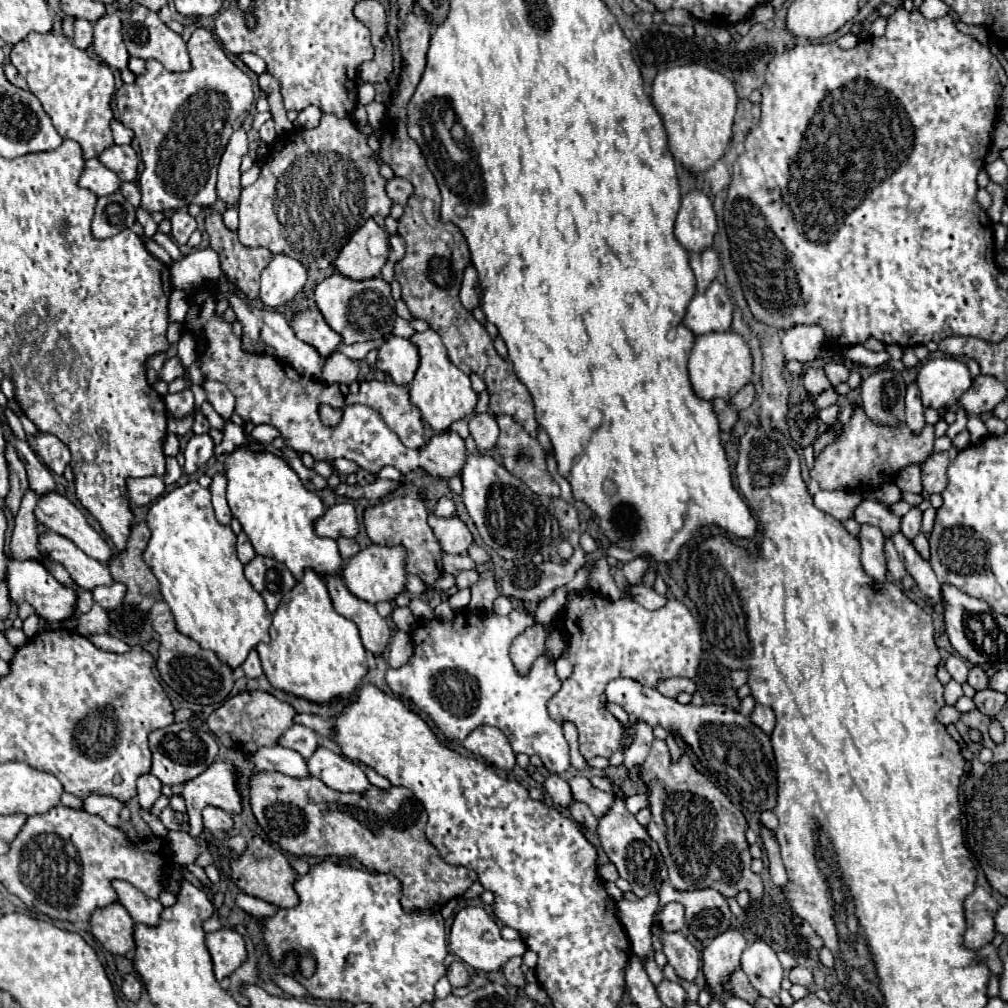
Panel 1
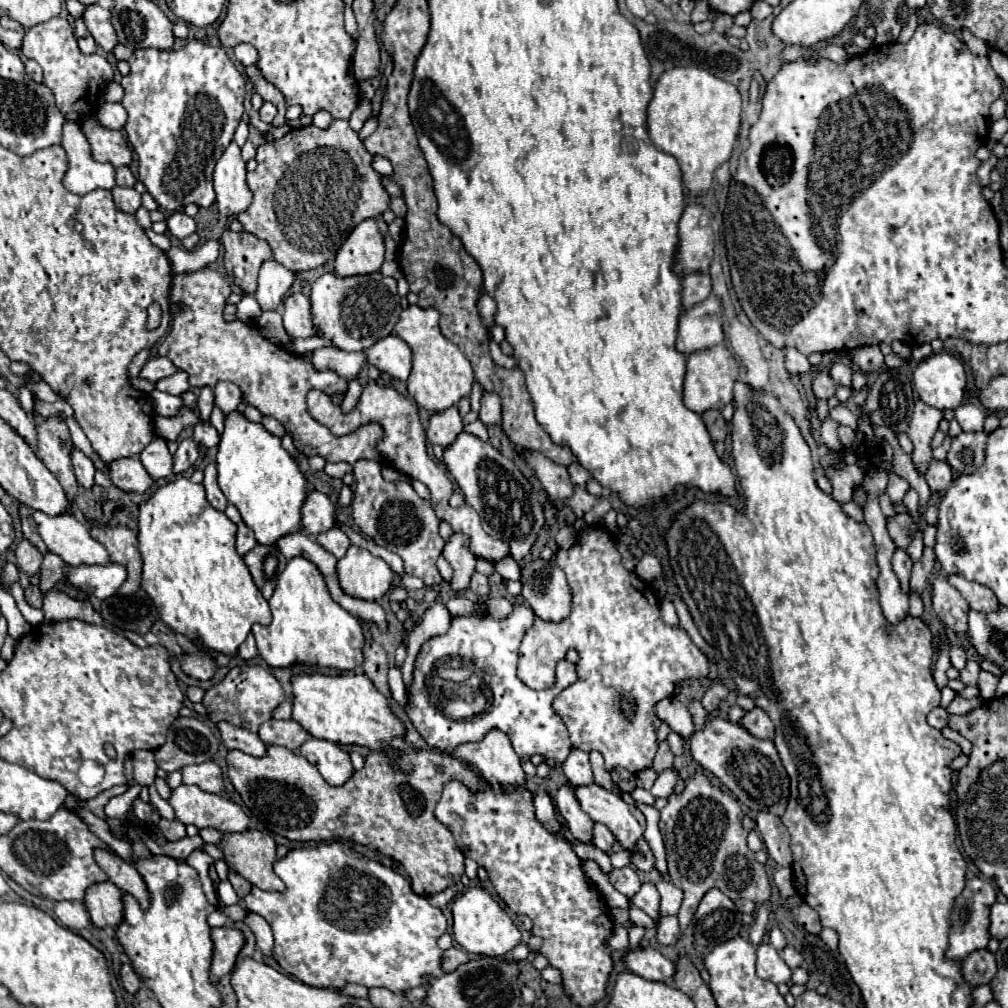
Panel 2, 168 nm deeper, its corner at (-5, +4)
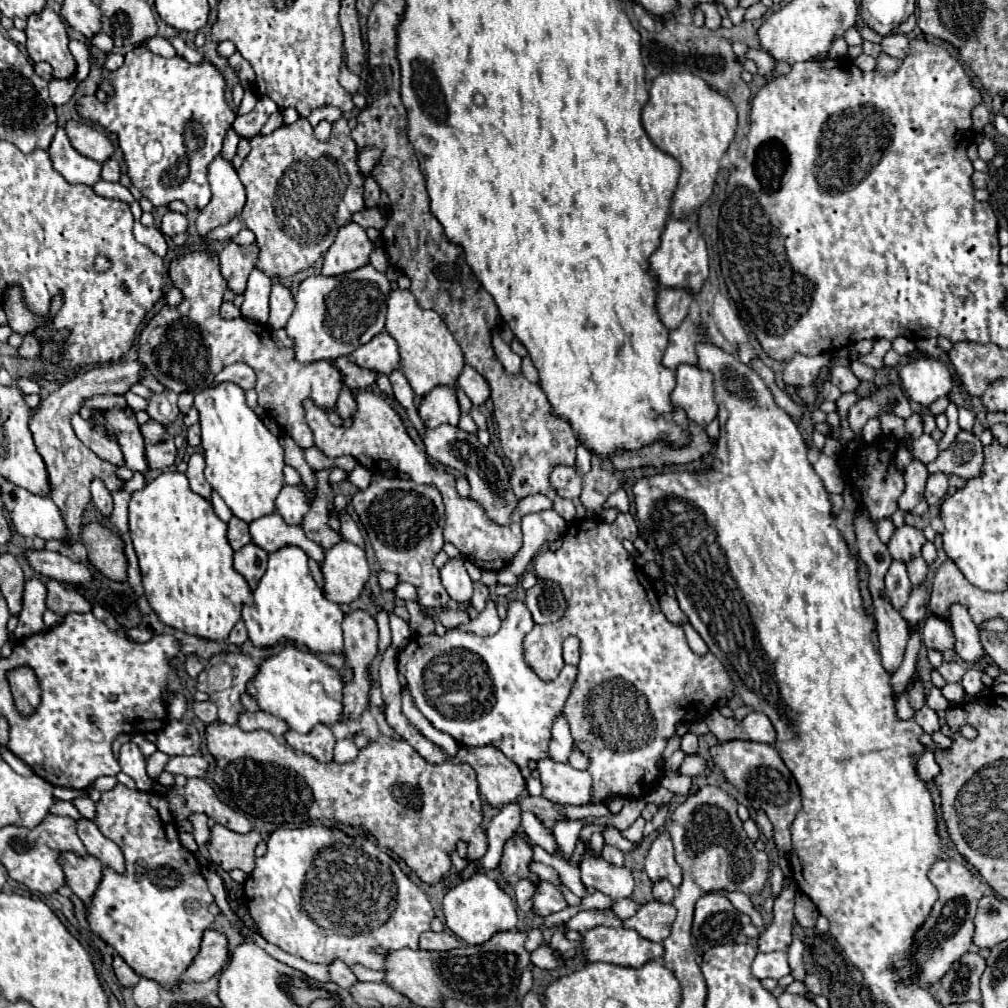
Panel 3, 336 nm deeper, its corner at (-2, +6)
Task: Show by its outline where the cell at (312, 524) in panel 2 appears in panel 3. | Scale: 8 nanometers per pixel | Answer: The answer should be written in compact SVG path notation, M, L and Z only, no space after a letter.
M291 485L281 487L281 495L277 495L277 513L283 517L285 523L301 525L307 511L309 511L309 503L299 487L291 487Z

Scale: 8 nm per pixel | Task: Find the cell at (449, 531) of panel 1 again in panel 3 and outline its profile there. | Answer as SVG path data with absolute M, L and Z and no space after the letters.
M449 559L441 569L441 581L449 597L457 603L467 605L473 597L473 581L463 567L463 559Z

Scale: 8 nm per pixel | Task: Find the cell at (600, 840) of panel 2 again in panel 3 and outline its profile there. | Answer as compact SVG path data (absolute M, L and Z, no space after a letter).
M611 845L603 847L603 859L609 861L609 863L613 863L615 867L623 867L623 861L625 861L623 853L617 847L611 847Z

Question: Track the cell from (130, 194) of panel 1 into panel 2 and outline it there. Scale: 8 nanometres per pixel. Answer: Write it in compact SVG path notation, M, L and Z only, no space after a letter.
M128 167L116 169L116 185L120 185L120 187L134 187L136 185L136 177L132 175L132 171Z

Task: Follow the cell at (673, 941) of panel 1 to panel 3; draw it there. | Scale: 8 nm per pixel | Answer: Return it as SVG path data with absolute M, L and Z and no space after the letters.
M649 901L631 919L623 921L625 927L637 929L649 941L663 941L671 933L671 925L677 917L673 903Z

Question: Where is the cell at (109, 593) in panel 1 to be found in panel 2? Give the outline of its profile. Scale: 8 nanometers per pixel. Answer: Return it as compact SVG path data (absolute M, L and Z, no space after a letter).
M110 563L106 567L80 565L80 567L70 567L66 581L82 589L84 593L92 593L98 599L108 599L116 595L116 591L124 583L124 577L128 577L128 573L118 563Z

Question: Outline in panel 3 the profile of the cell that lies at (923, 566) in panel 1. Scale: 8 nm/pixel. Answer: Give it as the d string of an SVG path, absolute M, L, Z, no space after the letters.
M953 605L951 607L951 619L949 619L953 633L955 633L955 651L965 663L979 663L981 657L985 655L983 645L979 641L979 629L973 623L969 611L963 605Z

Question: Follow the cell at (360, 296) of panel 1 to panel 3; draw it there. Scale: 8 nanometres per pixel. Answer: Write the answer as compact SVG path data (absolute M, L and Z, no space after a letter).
M363 265L361 269L355 269L351 273L343 273L339 277L307 277L295 295L295 311L285 325L287 337L293 339L295 359L299 363L313 363L313 361L335 361L337 357L353 353L357 347L371 341L375 335L379 335L385 329L385 307L387 297L391 293L391 283L387 281L385 273L377 271L373 265Z

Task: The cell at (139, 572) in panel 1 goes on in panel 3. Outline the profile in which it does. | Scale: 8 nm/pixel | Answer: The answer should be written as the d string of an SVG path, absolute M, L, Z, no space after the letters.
M89 523L81 531L81 541L89 551L91 563L113 581L127 581L127 559L123 541L99 523Z

